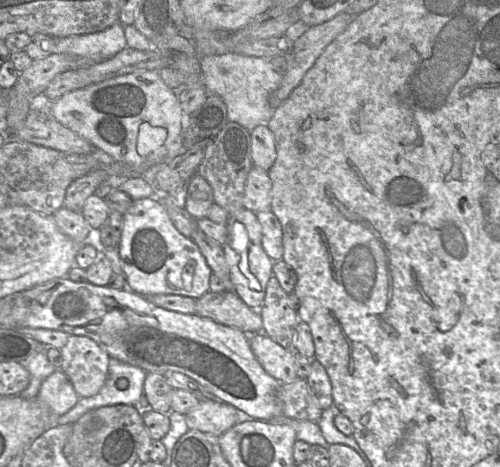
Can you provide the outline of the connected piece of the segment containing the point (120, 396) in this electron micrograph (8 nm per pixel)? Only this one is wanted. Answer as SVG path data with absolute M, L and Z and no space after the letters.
M110 358L107 379L100 391L91 397L80 397L77 403L57 420L57 425L73 424L90 410L116 404L133 405L138 408L138 402L144 395L144 381L147 371L140 367L130 365L116 358Z

